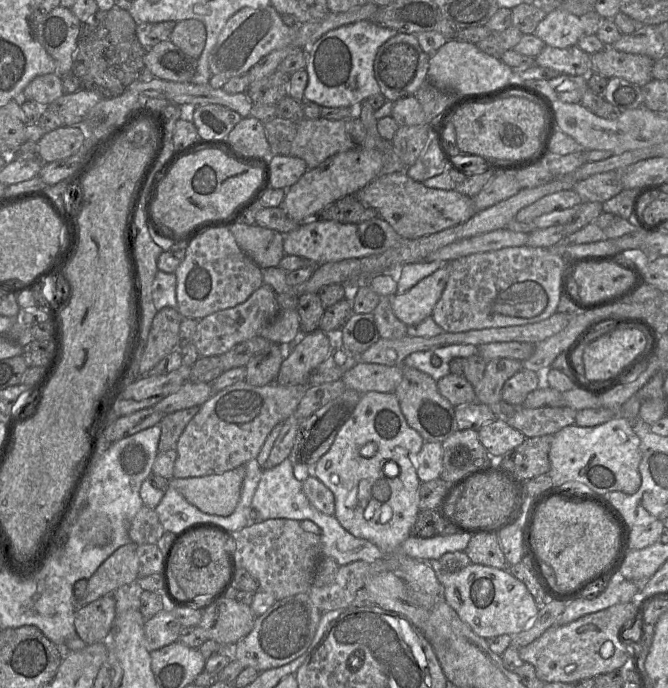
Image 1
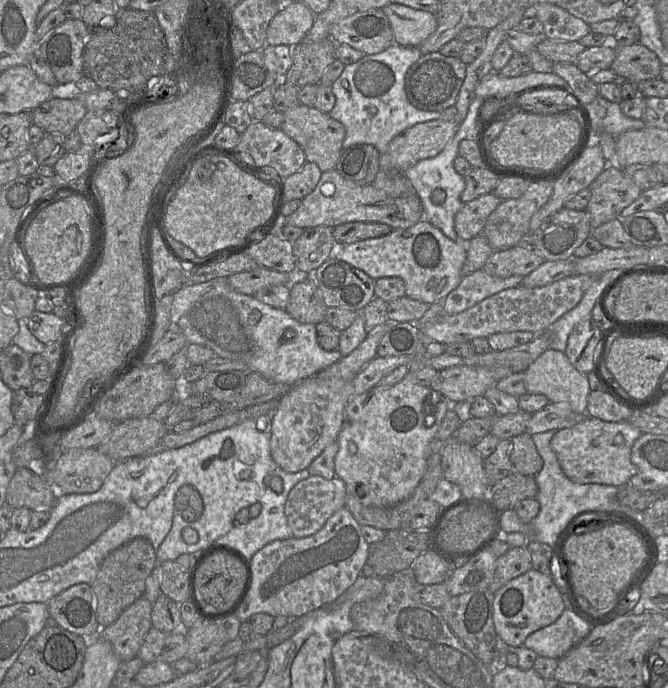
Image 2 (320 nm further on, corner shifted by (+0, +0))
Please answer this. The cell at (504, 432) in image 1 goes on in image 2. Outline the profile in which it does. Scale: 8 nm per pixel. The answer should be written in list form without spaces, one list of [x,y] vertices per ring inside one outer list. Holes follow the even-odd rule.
[[[526,432],[510,440],[509,460],[511,473],[514,474],[535,477],[543,467],[543,460],[535,443]]]

